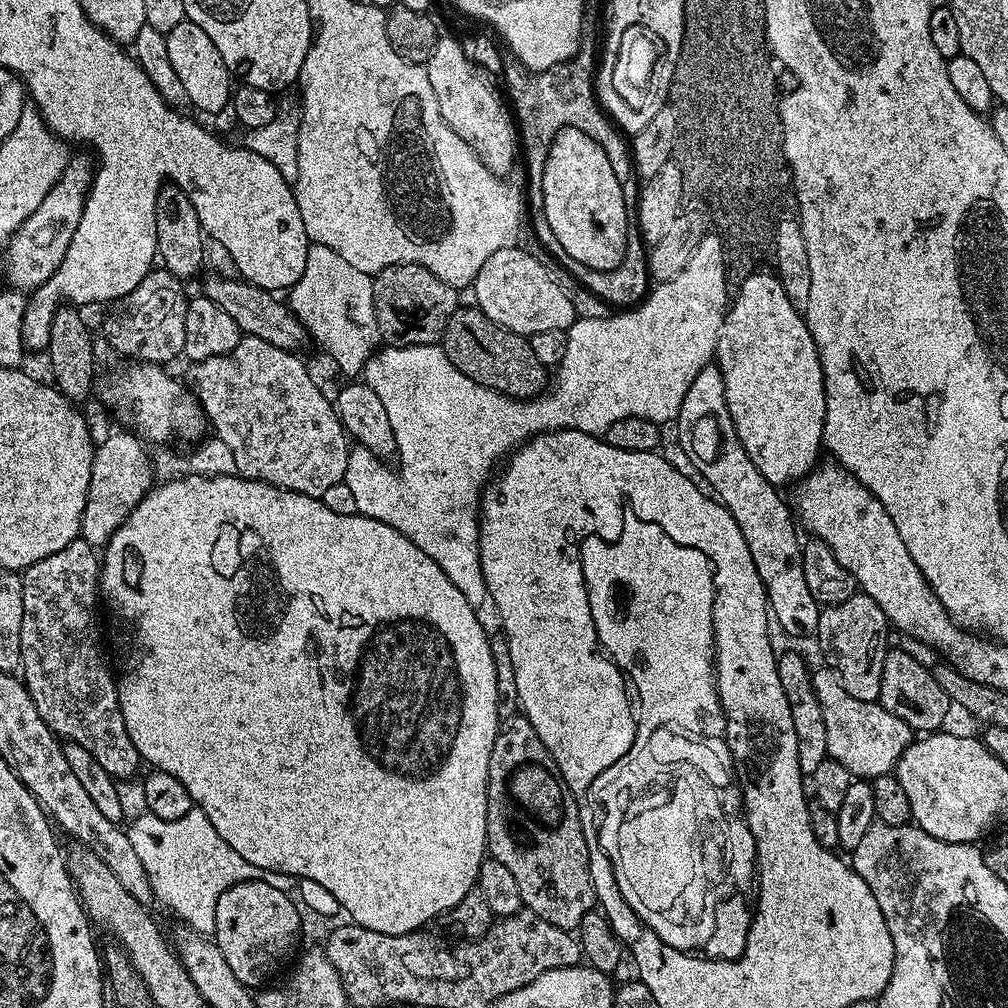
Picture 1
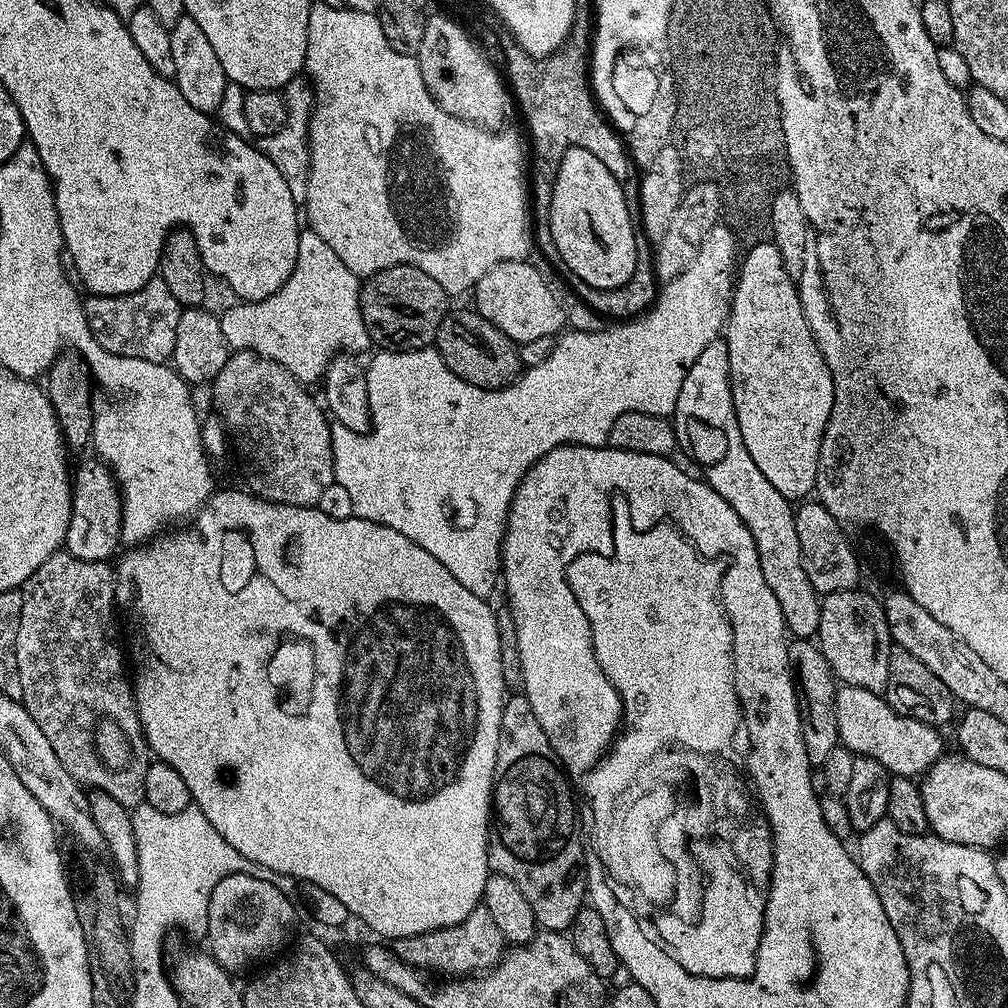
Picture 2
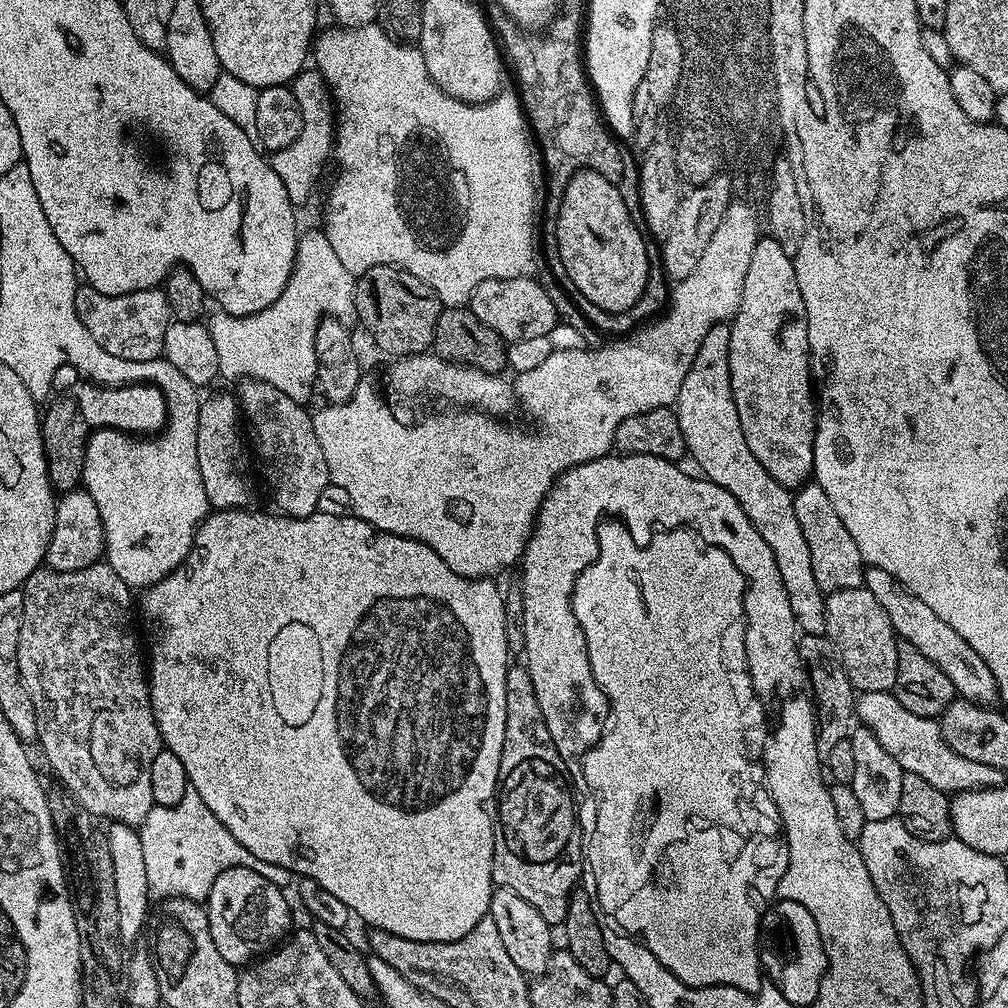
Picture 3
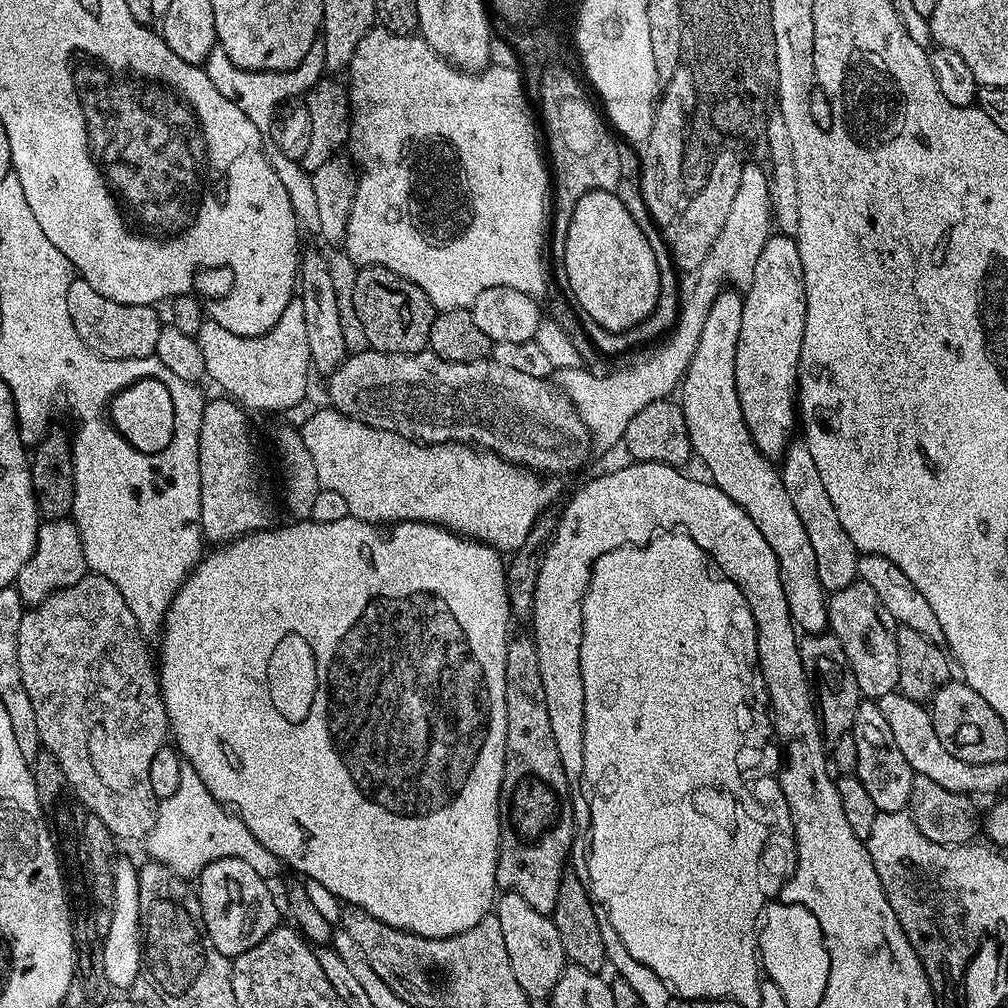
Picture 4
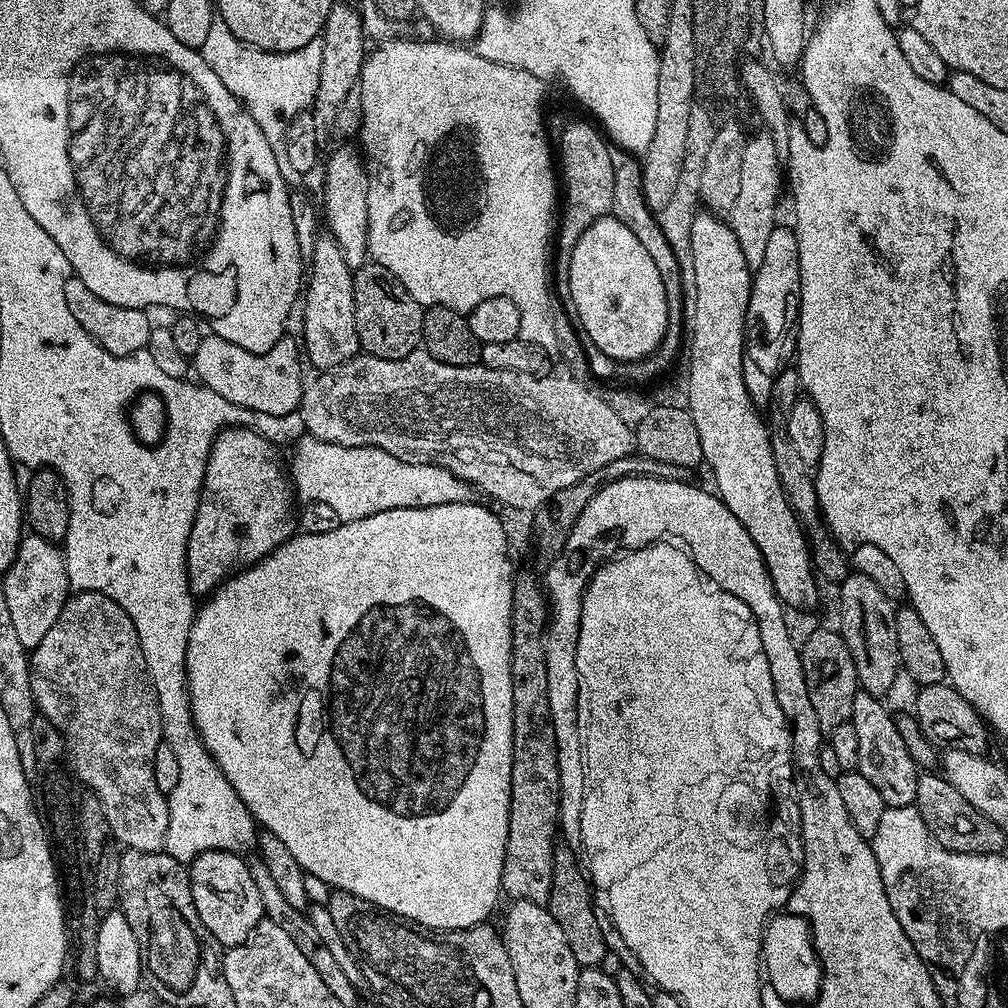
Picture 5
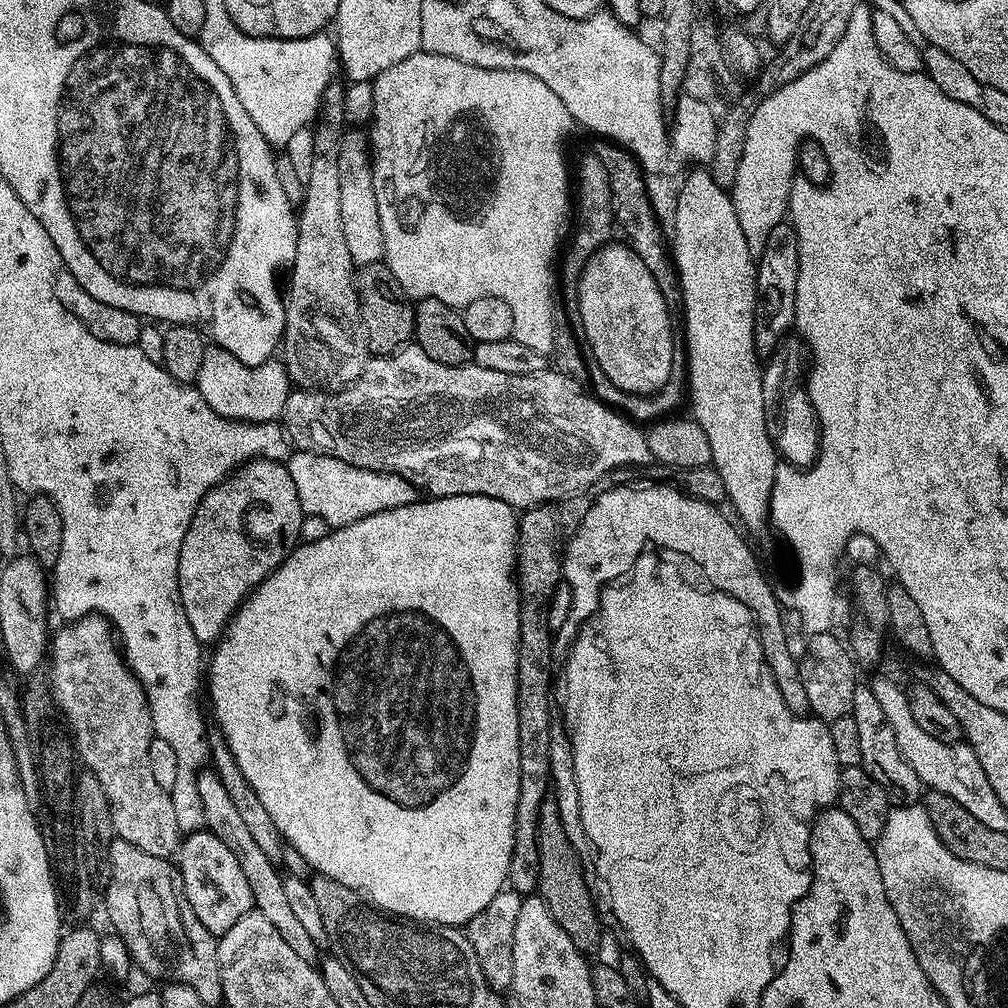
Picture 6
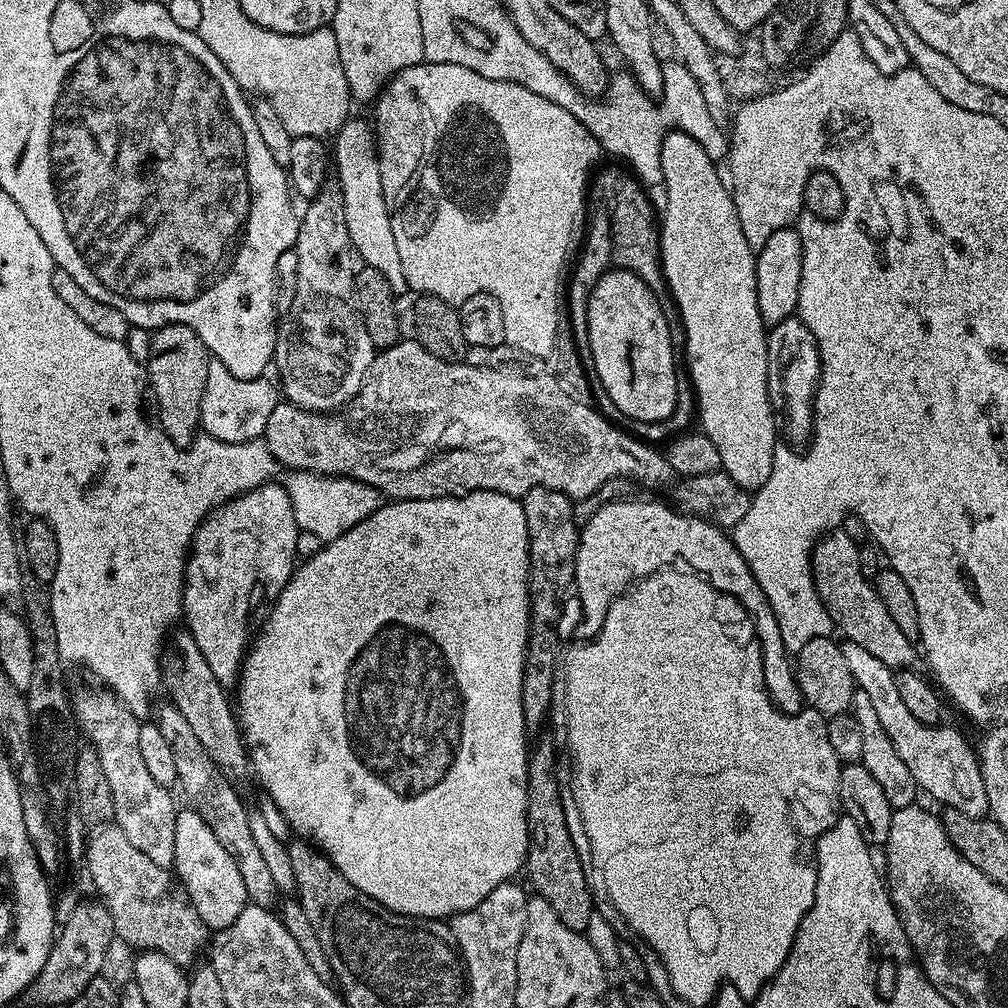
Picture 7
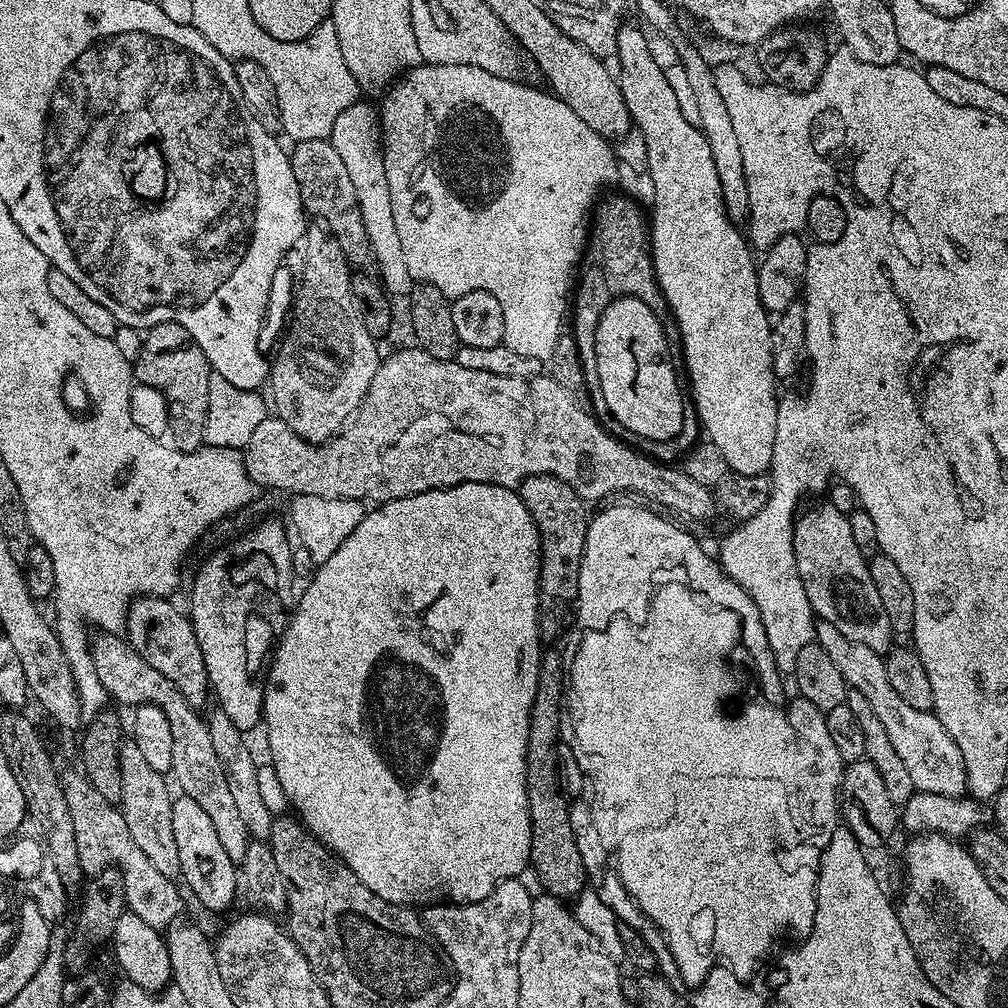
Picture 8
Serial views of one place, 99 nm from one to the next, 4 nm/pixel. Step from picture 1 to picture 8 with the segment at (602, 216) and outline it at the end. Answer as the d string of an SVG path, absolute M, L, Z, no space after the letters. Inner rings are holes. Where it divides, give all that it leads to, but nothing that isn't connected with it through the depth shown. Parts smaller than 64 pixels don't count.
M617 296L612 298L602 314L602 320L596 324L594 354L597 354L597 352L600 352L600 371L598 371L598 378L595 383L604 387L604 396L608 399L608 405L611 405L614 418L618 418L622 422L623 431L643 434L644 436L649 436L649 438L663 438L663 436L674 435L676 428L680 428L680 395L677 395L672 370L669 368L668 354L664 348L664 337L661 336L660 328L657 327L656 320L652 317L650 306L646 306L646 302L642 302L633 296Z

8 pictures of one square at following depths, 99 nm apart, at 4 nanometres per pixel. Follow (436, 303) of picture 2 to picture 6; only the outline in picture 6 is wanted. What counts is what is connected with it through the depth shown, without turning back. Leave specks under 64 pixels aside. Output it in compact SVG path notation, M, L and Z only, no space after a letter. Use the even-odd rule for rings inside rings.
M362 264L355 269L356 301L360 303L360 321L364 337L368 339L368 351L372 356L388 356L405 347L413 339L414 308L409 297L398 286L388 265Z

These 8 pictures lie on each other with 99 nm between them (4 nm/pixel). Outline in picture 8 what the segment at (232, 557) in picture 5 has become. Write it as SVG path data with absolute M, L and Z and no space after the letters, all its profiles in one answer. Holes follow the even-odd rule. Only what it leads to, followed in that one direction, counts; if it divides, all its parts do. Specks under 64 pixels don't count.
M269 518L261 519L261 524L253 526L249 532L241 534L237 540L229 542L225 548L220 548L200 569L196 572L196 577L192 580L192 612L190 611L190 619L196 637L198 638L198 646L202 650L202 662L206 662L206 674L208 675L208 683L211 691L214 693L214 700L218 703L219 711L226 714L226 718L230 718L230 722L234 722L234 726L238 726L241 730L249 730L256 723L261 723L264 715L264 689L266 687L266 665L270 660L270 653L273 651L274 645L279 641L280 637L284 635L285 628L288 627L290 613L294 607L294 592L292 596L292 583L294 577L292 574L292 546L293 541L288 540L289 529L279 524L276 520L268 520Z

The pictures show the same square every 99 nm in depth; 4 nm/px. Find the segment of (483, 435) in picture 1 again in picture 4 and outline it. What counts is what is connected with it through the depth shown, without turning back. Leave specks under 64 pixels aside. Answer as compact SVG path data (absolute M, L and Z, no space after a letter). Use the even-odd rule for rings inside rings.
M696 292L686 307L680 309L671 332L651 347L641 348L632 356L634 358L629 364L624 364L605 376L595 376L594 373L587 372L587 367L584 366L562 368L555 373L555 387L567 396L582 418L592 436L592 447L597 453L608 452L615 444L617 447L623 441L626 426L630 426L630 418L634 418L638 410L650 406L650 402L655 400L669 399L681 387L694 358L694 350L698 350L698 338L702 338L702 325L706 323L706 314L710 314L711 305L706 292ZM331 406L317 407L314 418L300 429L301 438L314 458L314 470L321 488L342 494L348 515L373 526L418 522L437 524L457 536L488 544L501 554L516 552L530 534L538 514L553 507L559 479L541 478L533 469L521 468L498 454L466 444L422 444L396 432L371 428L353 416L343 416Z

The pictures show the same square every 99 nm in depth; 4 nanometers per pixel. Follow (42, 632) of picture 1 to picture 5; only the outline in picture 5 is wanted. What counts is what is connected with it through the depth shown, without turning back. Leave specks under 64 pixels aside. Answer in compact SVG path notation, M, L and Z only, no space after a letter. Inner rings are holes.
M76 592L69 595L62 614L29 656L26 663L39 715L49 720L45 721L63 740L77 780L98 798L113 841L133 852L161 851L166 842L168 798L154 782L154 750L162 742L160 709L130 614L104 592Z

